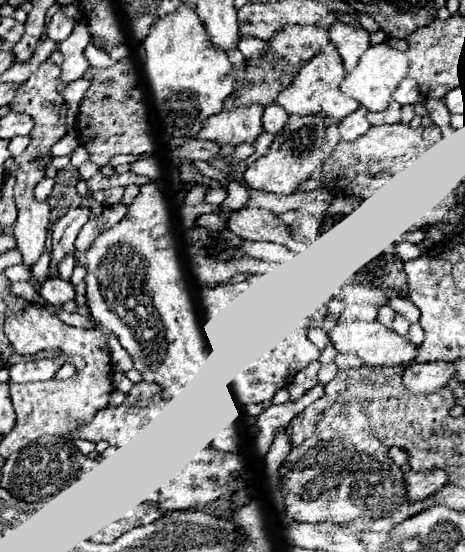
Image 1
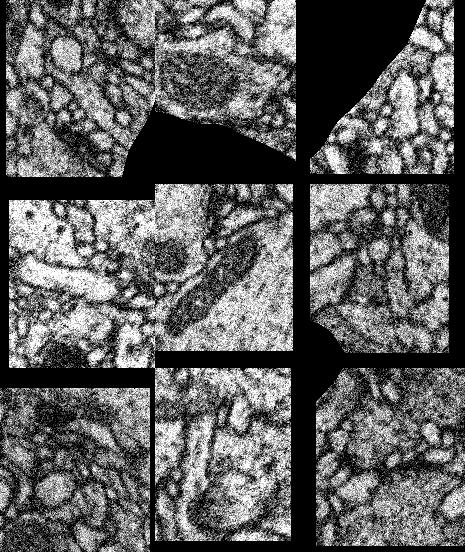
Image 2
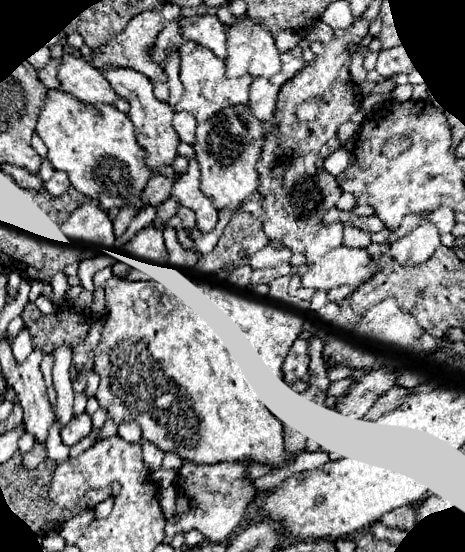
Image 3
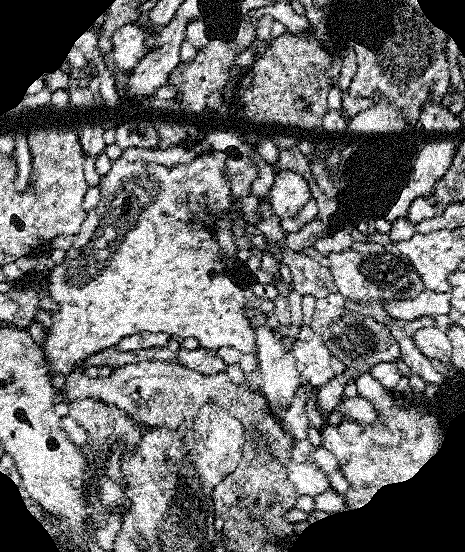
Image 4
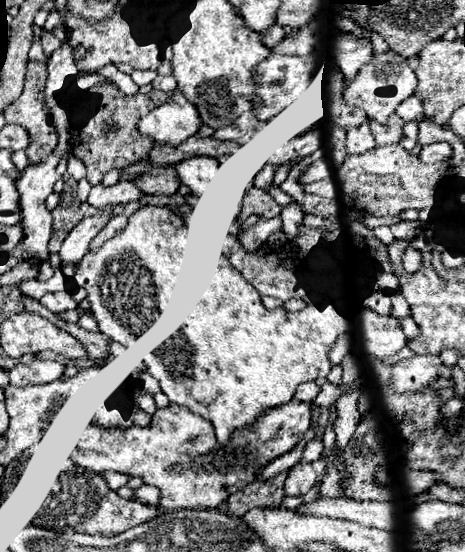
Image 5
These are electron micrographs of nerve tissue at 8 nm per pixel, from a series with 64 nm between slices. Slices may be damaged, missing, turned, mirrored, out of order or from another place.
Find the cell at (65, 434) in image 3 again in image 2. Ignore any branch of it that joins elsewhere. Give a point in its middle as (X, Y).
(447, 118)

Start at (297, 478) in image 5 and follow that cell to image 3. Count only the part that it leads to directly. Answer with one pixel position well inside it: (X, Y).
(358, 403)

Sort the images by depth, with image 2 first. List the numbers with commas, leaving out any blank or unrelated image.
2, 4, 3, 1, 5

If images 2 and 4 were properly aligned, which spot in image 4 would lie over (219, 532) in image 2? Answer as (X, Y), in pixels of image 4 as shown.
(160, 405)

